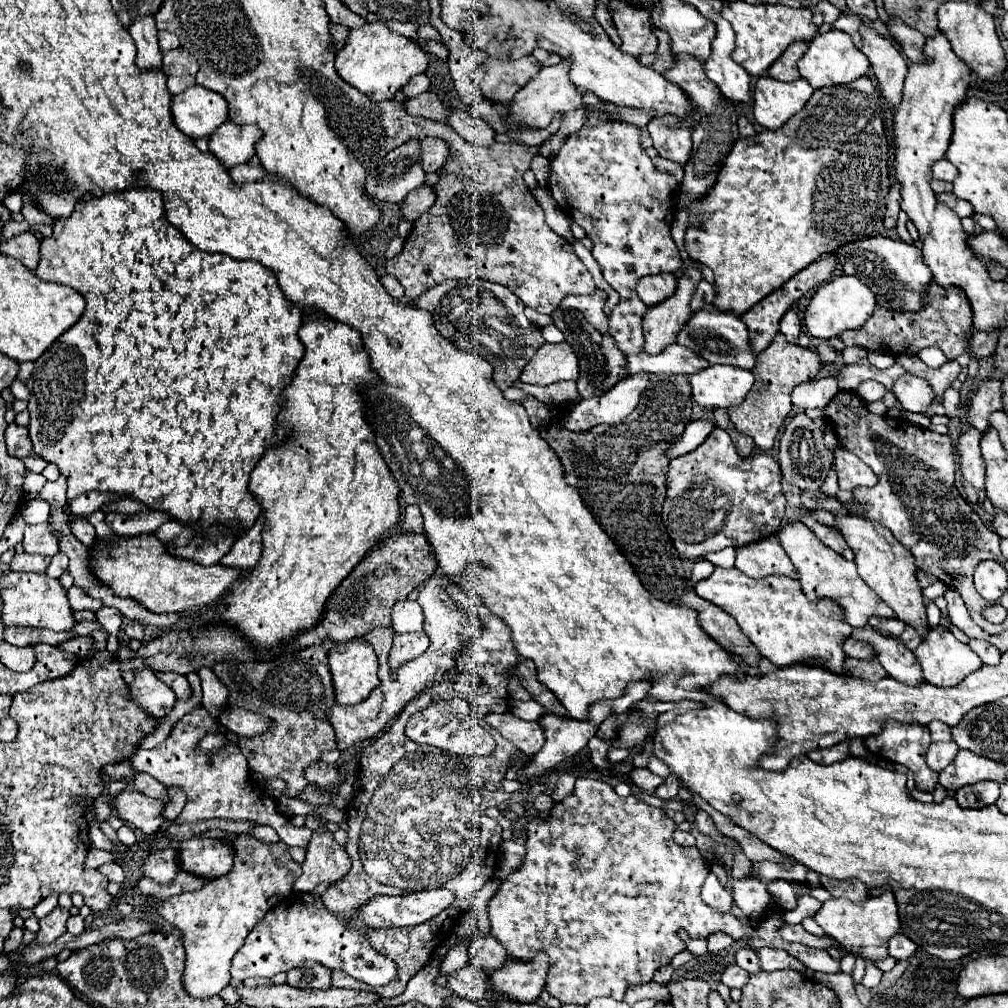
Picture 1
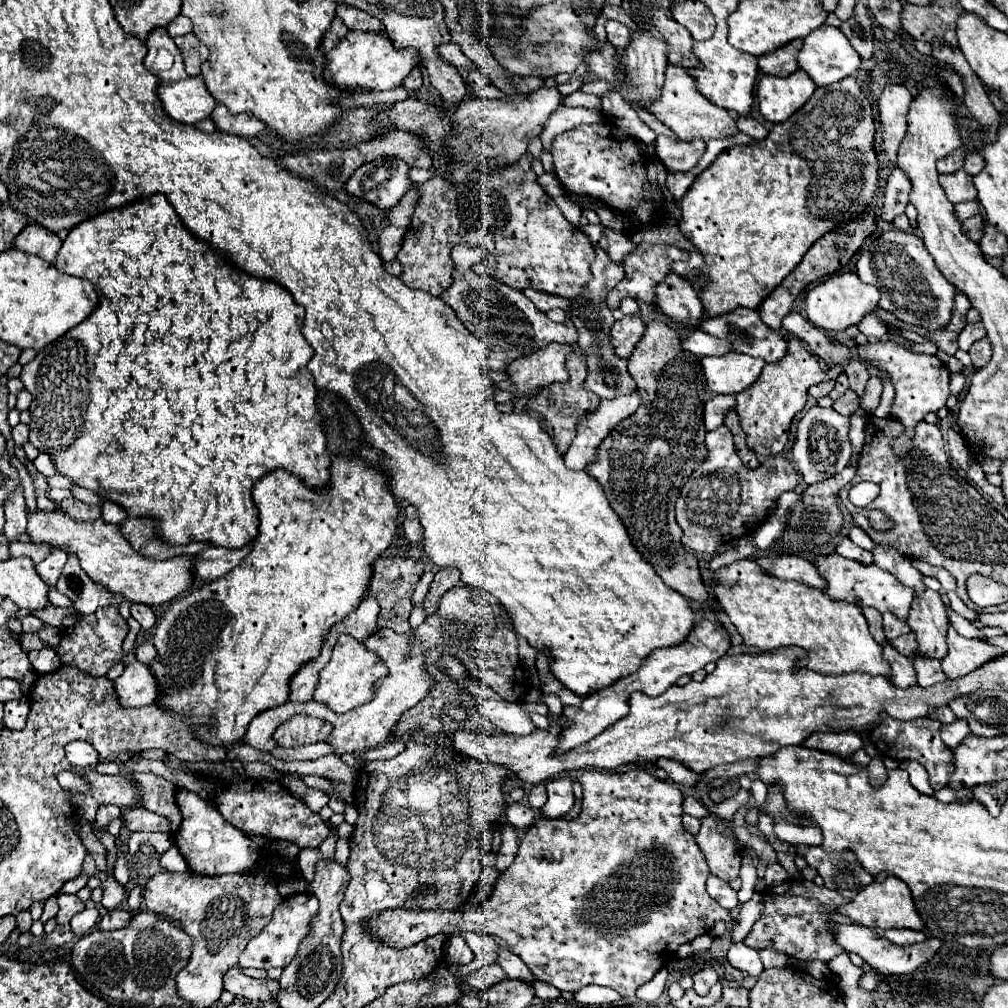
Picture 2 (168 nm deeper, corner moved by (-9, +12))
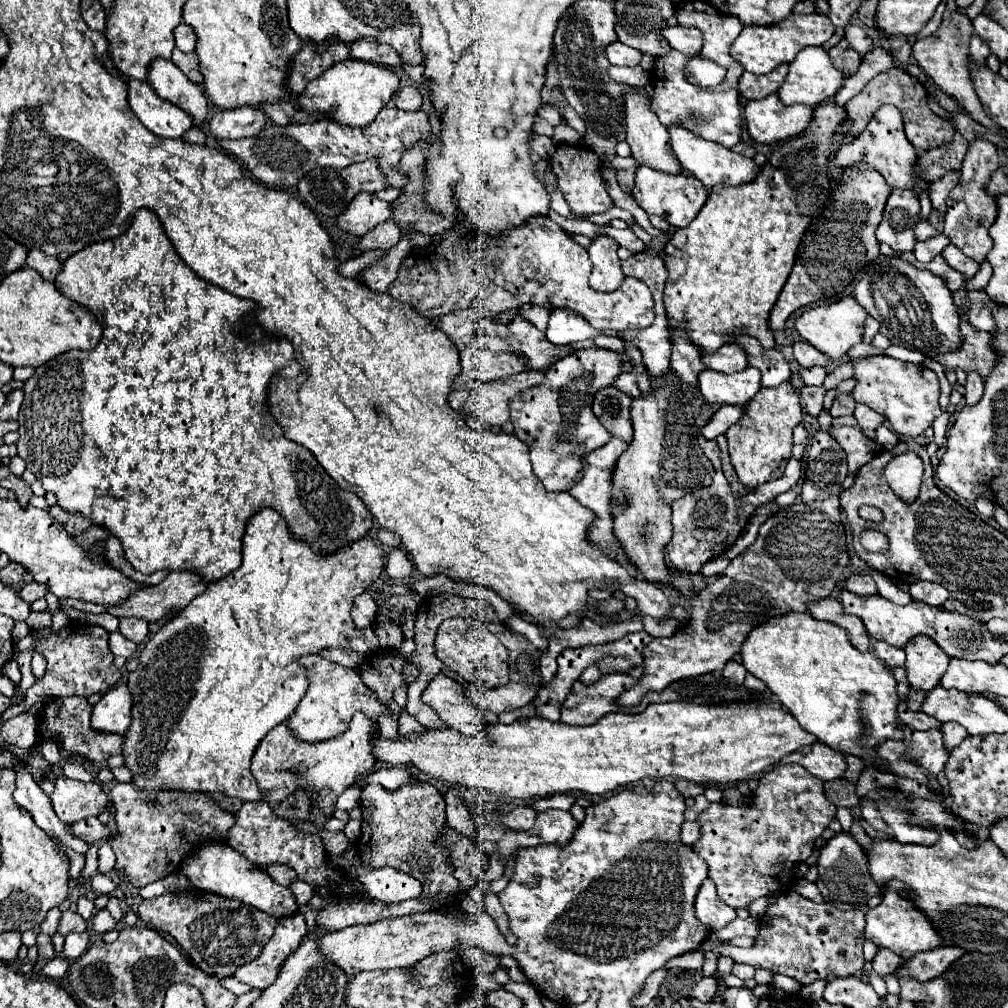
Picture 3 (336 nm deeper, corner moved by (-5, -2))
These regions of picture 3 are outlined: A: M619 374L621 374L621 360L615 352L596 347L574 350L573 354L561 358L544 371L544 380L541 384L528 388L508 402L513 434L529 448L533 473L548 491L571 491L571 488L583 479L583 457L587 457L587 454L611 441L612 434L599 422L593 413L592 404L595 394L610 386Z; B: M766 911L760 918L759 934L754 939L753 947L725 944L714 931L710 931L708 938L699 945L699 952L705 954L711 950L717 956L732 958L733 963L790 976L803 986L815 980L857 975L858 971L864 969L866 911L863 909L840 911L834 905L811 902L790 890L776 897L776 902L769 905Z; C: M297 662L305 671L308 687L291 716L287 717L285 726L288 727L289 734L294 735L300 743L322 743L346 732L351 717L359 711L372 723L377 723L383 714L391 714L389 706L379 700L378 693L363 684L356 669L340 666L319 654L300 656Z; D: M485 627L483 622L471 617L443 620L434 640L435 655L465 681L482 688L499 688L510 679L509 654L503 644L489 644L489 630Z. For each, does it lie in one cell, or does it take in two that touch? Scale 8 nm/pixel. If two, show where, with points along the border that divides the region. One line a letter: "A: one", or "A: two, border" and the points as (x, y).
A: one
B: one
C: one
D: one

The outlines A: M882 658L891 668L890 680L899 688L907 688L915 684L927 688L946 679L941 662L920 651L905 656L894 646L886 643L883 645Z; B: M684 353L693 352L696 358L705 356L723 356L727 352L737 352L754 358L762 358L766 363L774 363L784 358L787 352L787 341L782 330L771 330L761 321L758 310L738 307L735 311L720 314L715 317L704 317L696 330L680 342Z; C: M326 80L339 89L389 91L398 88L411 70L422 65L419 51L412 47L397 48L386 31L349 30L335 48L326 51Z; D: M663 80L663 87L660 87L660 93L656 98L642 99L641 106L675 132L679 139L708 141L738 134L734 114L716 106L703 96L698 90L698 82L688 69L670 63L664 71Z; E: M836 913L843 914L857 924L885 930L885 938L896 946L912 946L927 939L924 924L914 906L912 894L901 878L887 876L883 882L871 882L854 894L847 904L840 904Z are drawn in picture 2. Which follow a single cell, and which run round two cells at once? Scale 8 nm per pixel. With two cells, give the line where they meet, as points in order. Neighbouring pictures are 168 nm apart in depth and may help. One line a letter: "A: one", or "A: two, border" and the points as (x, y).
A: two, border (909, 656), (907, 659), (914, 670), (916, 683)
B: two, border (697, 328), (715, 337), (722, 338), (729, 344), (732, 350)
C: one
D: one
E: two, border (885, 931), (887, 929), (904, 927), (921, 929), (923, 931)

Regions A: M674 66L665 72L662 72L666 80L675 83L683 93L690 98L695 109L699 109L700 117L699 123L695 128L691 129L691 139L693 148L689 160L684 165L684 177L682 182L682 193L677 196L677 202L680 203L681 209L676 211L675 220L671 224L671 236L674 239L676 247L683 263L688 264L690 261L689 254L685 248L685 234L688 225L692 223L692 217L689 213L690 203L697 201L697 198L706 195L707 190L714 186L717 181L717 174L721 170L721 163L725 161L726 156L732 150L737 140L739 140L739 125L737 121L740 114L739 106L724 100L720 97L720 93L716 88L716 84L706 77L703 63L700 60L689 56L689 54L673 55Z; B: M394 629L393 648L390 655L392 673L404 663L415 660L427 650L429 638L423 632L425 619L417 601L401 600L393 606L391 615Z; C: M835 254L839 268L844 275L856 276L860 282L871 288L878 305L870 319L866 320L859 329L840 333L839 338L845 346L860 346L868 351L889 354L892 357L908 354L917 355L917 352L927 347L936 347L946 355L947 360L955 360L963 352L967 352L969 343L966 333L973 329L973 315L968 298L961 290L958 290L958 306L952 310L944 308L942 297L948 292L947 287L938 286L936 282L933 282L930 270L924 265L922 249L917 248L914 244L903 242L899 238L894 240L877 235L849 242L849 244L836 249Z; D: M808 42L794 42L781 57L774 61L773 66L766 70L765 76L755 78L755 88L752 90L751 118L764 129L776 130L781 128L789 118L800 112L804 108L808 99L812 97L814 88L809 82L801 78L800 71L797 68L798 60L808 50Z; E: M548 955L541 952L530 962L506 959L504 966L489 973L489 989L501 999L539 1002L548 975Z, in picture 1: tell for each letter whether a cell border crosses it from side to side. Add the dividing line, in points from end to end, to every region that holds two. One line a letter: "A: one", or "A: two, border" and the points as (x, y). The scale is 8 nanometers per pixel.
A: one
B: two, border (422, 631), (408, 632), (395, 633)
C: two, border (932, 281), (928, 286), (925, 304), (919, 310), (892, 310), (878, 306)
D: two, border (765, 75), (781, 81), (793, 81), (800, 78)
E: one

